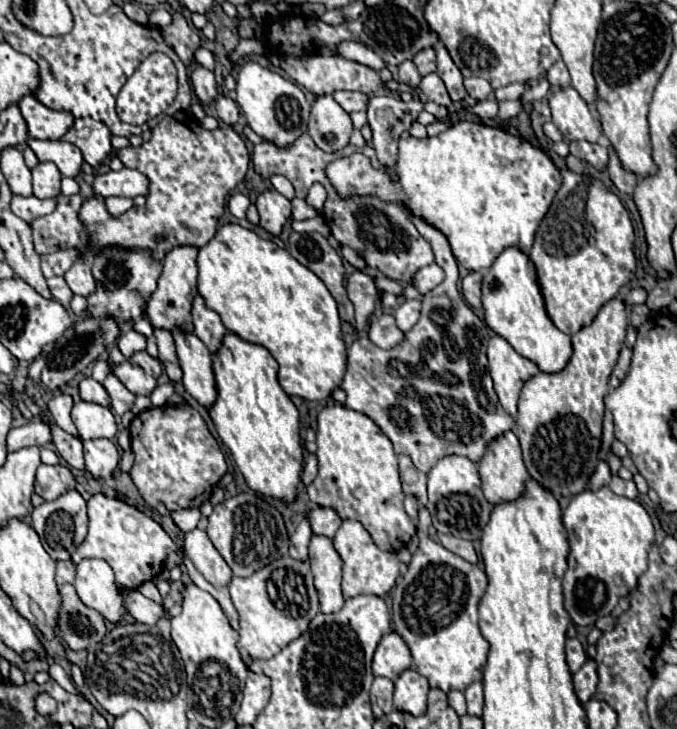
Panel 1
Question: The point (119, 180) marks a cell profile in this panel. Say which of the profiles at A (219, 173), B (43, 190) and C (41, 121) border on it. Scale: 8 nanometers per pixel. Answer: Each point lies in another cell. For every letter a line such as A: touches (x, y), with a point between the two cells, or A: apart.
A: touches (141, 173)
B: apart
C: apart

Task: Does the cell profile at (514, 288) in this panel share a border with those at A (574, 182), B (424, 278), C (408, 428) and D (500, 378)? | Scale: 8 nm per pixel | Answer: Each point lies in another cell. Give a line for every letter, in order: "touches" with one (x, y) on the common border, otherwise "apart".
A: touches (543, 299)
B: apart
C: touches (487, 325)
D: touches (516, 350)

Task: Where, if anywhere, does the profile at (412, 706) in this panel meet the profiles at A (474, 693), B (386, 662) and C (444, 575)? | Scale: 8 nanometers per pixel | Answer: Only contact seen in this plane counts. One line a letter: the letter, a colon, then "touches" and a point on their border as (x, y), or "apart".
A: apart
B: touches (400, 673)
C: touches (421, 675)

